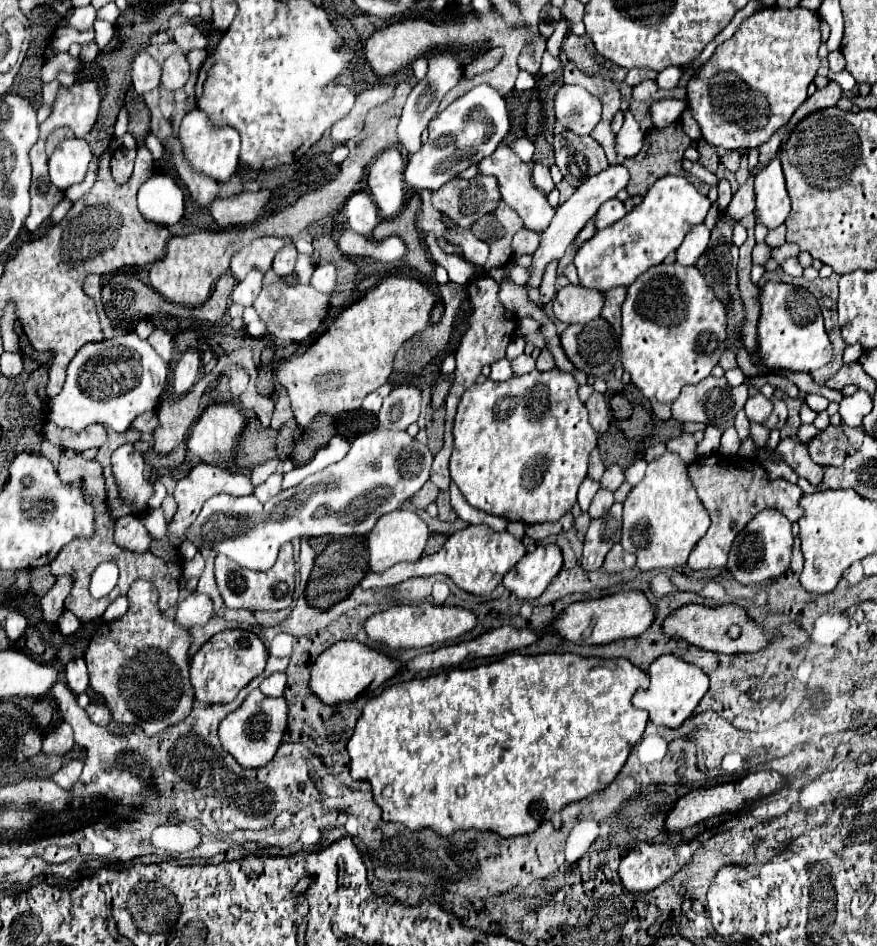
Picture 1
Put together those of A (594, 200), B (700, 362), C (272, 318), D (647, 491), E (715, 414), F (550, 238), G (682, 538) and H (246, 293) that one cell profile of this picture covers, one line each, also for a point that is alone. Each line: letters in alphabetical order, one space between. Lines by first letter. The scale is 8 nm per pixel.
A F
B
C
D G
E
H

